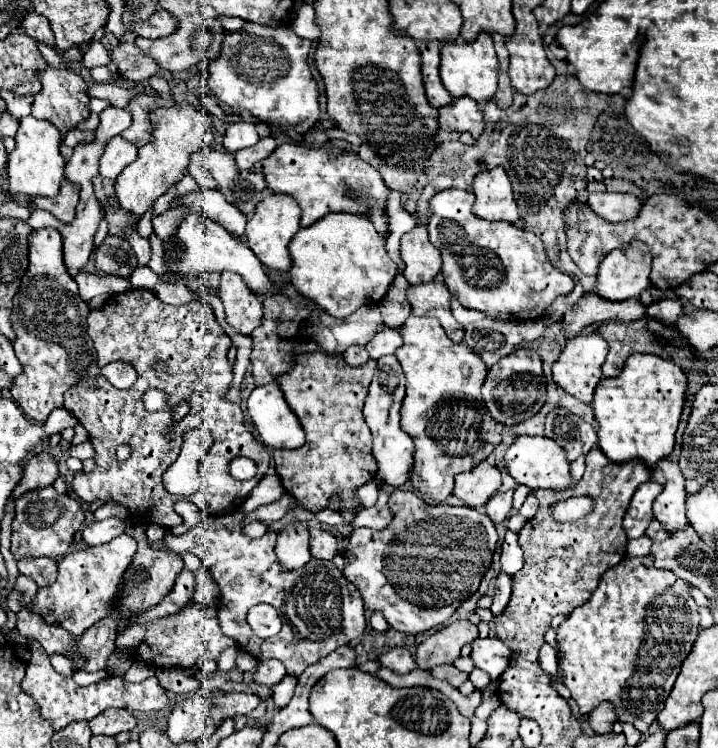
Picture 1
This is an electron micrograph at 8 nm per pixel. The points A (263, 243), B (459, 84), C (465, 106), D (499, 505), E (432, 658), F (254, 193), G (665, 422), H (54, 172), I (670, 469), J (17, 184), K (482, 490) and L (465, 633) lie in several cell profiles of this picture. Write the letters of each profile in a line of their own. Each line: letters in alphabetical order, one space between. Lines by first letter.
A
B
C
D
E L
F
G
H J
I
K

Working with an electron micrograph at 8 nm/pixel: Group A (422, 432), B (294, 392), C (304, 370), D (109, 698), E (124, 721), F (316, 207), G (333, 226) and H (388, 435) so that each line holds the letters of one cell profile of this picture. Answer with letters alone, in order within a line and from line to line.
A
B C
D
E
F
G
H

